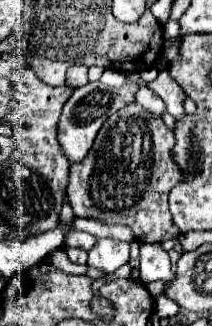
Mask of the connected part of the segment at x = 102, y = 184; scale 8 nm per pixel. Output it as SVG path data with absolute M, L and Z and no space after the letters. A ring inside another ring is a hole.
M130 103L118 113L110 115L98 131L86 159L82 159L82 163L70 165L68 201L74 209L74 215L96 219L106 225L126 225L142 243L162 243L172 237L178 237L180 231L178 227L174 227L172 215L168 211L168 191L176 183L182 183L182 171L178 171L178 163L174 163L172 147L174 133L164 125L160 117L152 115L138 103Z

